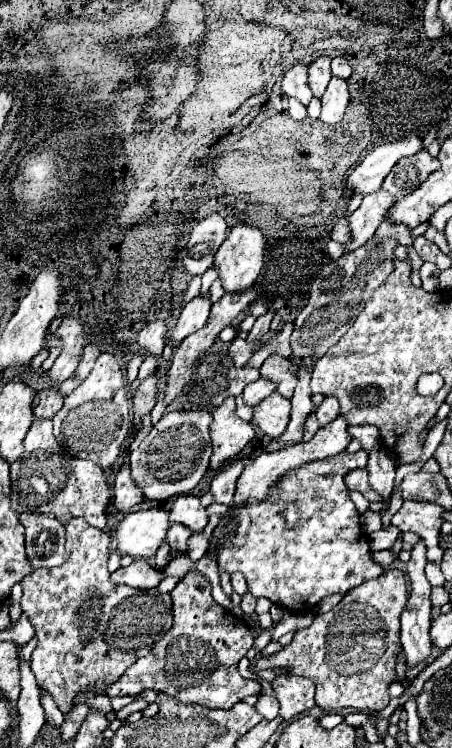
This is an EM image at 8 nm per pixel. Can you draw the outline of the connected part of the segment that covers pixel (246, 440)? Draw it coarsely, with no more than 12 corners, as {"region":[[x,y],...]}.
{"region":[[234,398],[212,410],[210,470],[234,460],[256,436]]}

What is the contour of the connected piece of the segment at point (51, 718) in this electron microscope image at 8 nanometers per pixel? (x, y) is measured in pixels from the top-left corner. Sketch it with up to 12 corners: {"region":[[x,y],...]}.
{"region":[[44,696],[42,706],[46,710],[46,720],[54,728],[64,724],[64,714],[52,702],[52,698]]}

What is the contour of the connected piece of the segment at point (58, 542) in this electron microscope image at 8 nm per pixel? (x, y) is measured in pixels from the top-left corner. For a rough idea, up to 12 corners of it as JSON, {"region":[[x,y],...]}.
{"region":[[20,514],[34,568],[66,562],[64,526],[52,514]]}

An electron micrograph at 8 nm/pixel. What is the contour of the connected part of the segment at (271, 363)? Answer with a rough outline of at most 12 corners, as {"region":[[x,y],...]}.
{"region":[[268,356],[260,376],[292,398],[296,376],[288,358]]}

